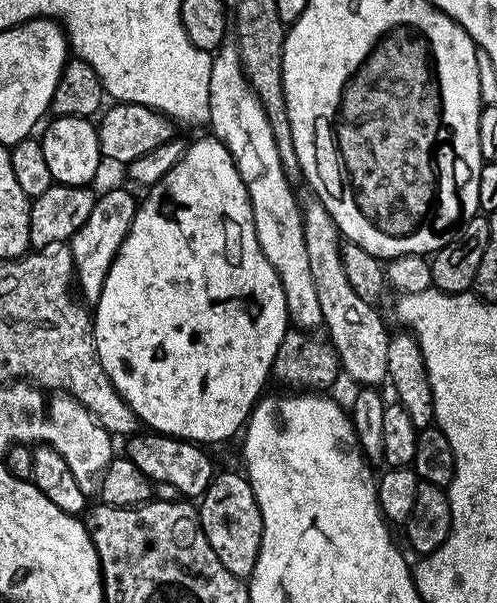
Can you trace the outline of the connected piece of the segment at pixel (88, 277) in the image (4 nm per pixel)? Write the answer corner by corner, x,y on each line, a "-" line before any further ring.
114,187
103,195
99,194
92,205
92,213
88,213
88,221
84,221
84,225
80,225
78,232
69,239
68,246
74,258
76,287
87,304
97,304
104,281
108,277
108,269
118,256
120,245
126,240
134,214
138,212
138,204
139,200
134,199
133,193
122,187

